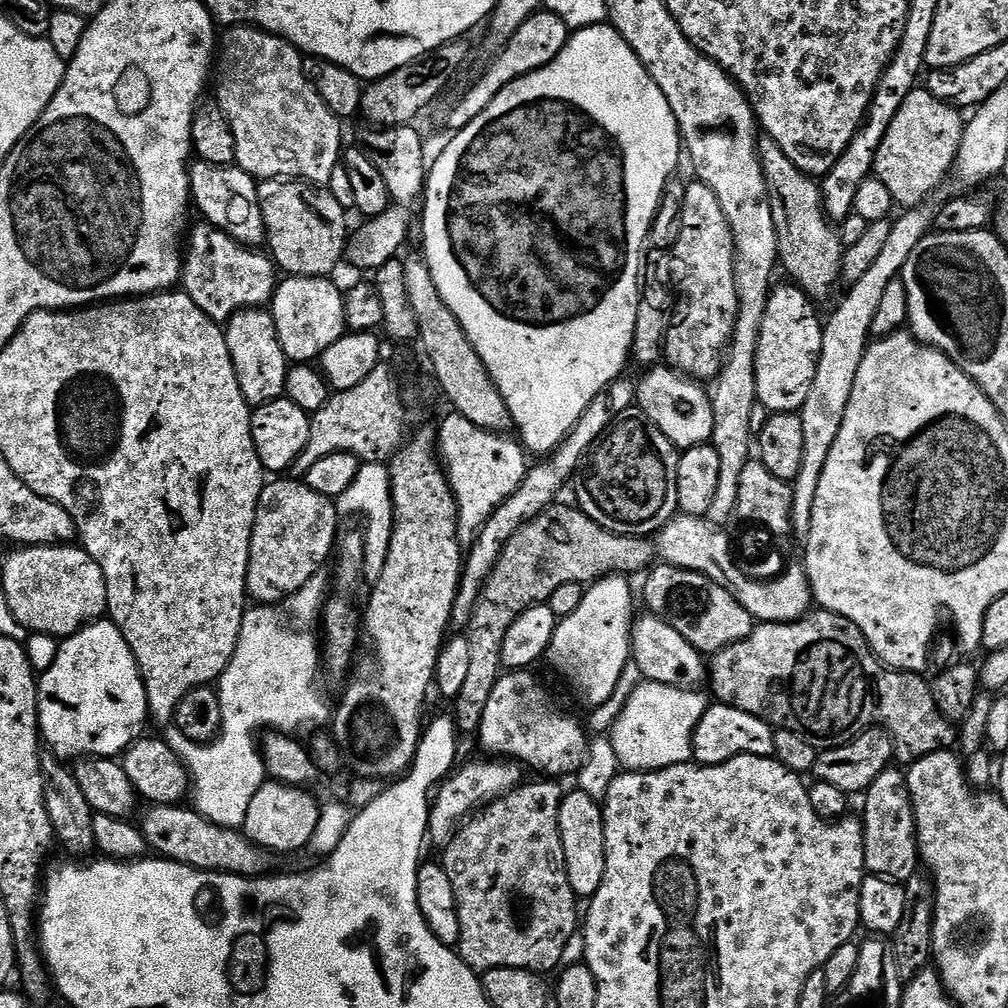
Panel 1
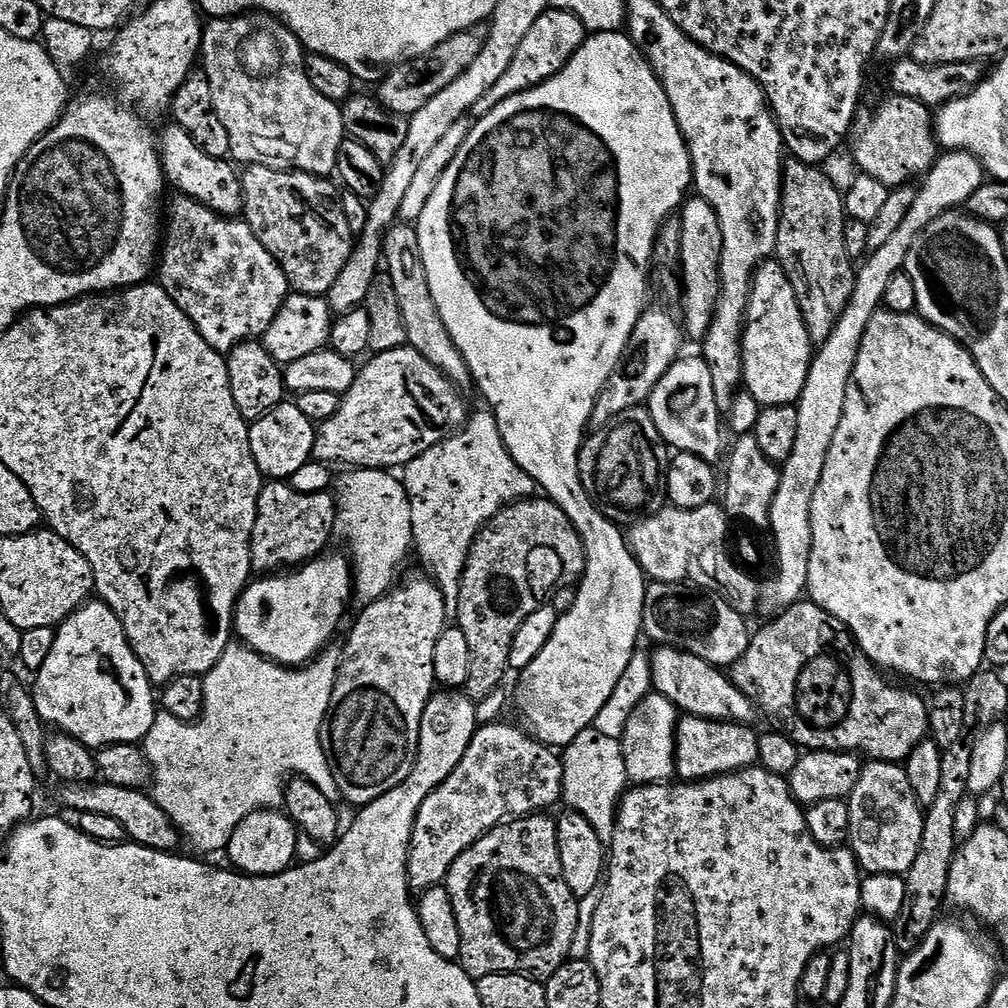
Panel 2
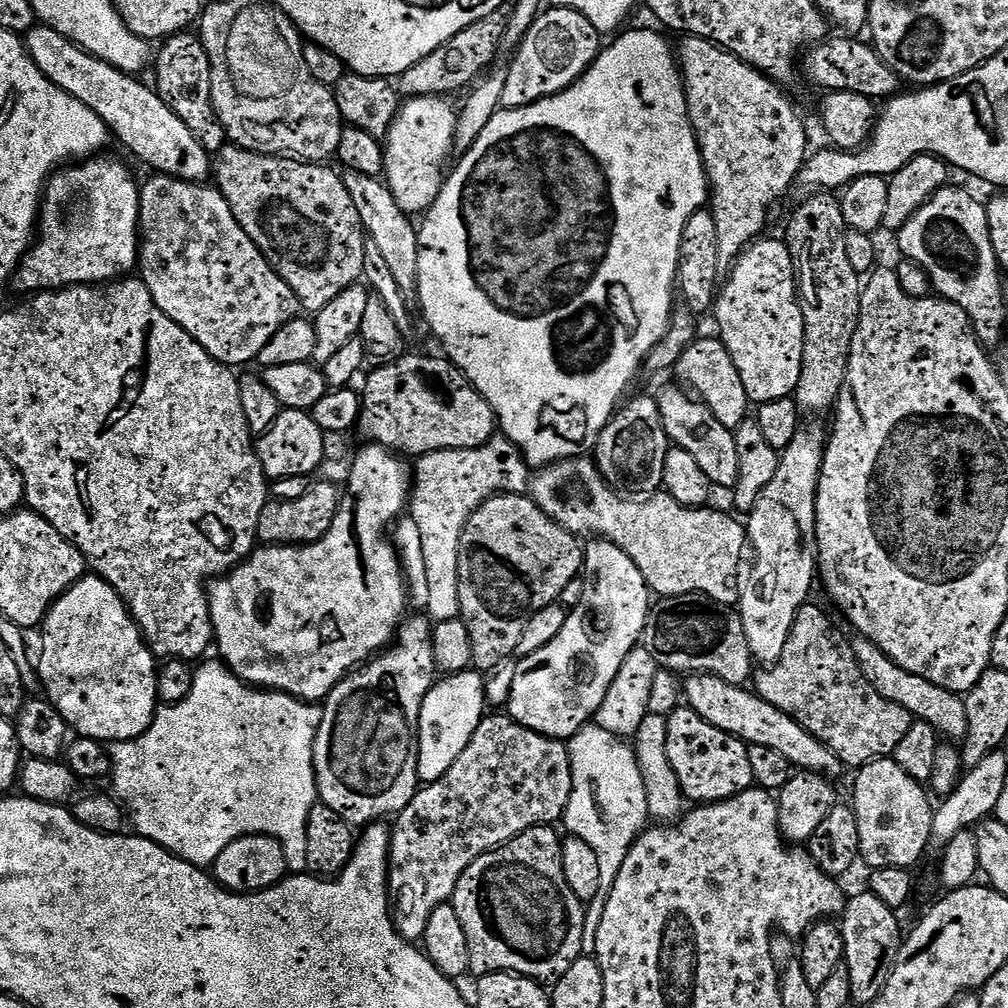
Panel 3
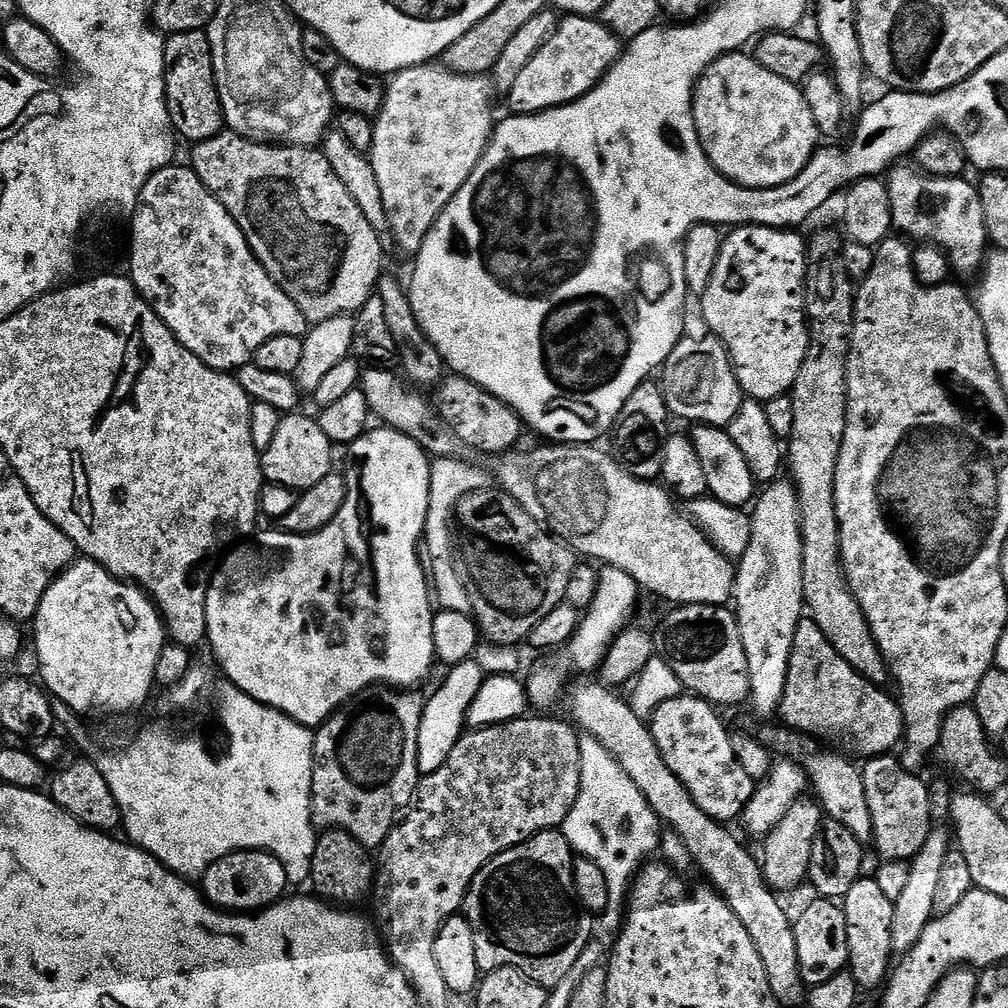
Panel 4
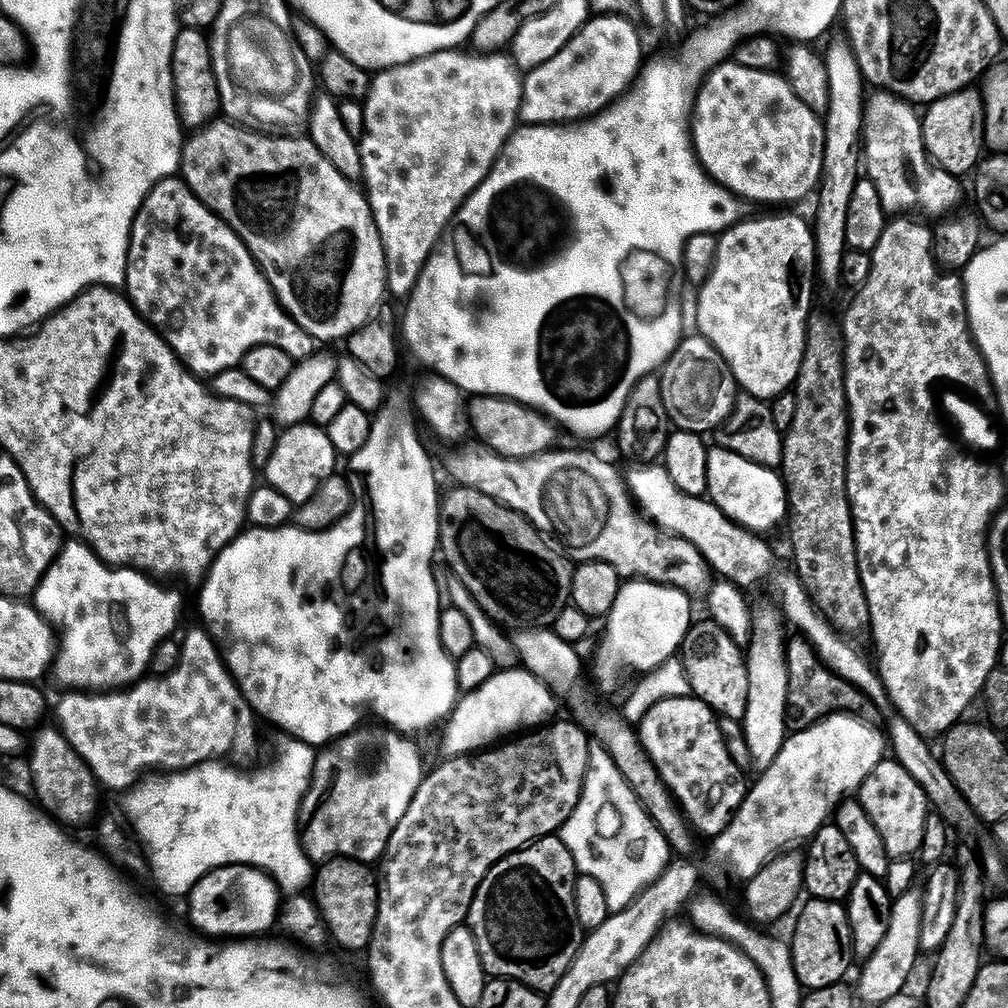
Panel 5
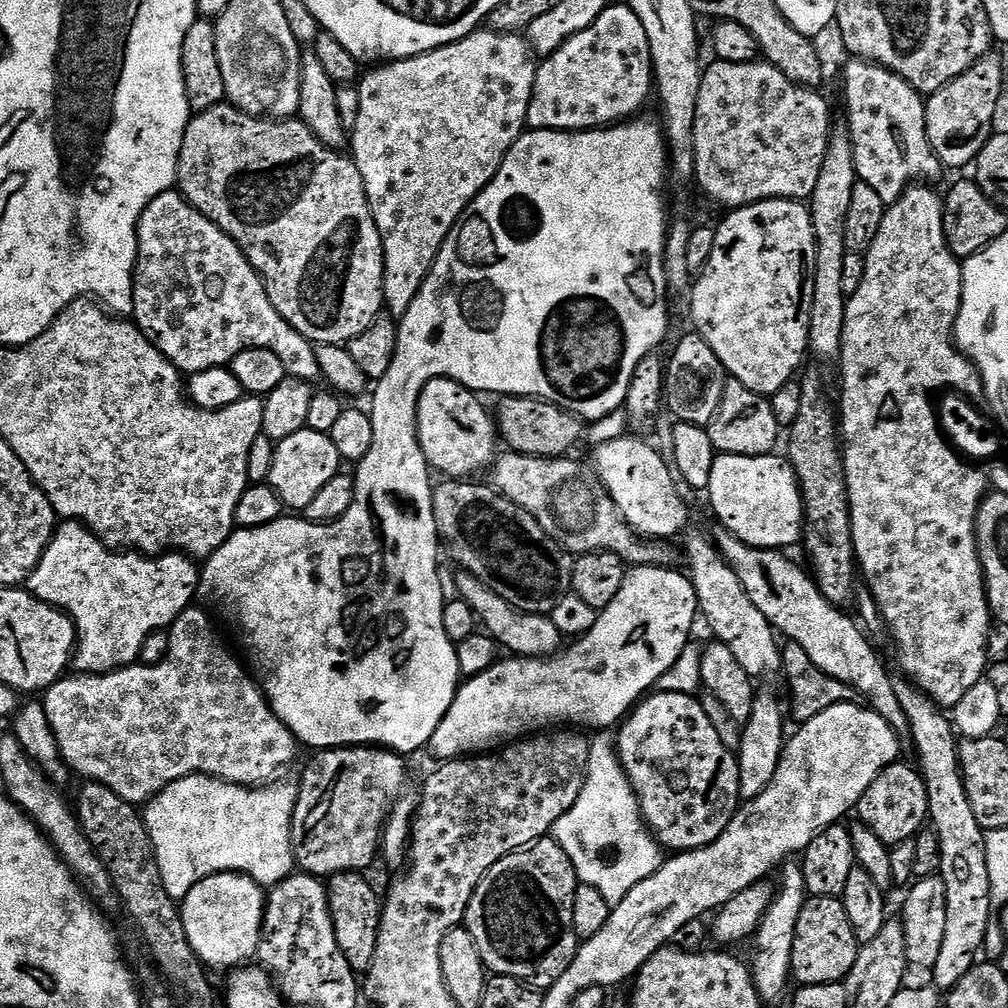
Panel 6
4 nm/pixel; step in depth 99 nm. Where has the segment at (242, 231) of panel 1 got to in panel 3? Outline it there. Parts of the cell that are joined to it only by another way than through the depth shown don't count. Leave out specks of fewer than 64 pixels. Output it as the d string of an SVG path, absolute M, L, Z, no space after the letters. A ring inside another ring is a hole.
M37 23L22 41L34 66L45 78L102 118L109 133L115 139L117 136L142 163L149 164L153 173L196 184L207 181L213 175L213 157L204 149L202 142L190 134L182 118L178 118L178 114L162 102L155 87L148 85L147 88L140 78L118 70L110 62L78 47L73 40L67 40L58 34L58 30L45 24Z

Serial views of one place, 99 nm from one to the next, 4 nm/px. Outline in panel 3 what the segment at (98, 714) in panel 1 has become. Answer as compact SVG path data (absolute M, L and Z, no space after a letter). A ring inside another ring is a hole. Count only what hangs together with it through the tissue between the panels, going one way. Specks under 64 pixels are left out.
M85 574L70 590L52 603L42 625L44 649L38 660L38 679L44 685L47 699L62 714L69 729L77 737L101 742L133 740L152 725L156 717L157 657L147 646L136 619L132 617L124 599L102 577Z

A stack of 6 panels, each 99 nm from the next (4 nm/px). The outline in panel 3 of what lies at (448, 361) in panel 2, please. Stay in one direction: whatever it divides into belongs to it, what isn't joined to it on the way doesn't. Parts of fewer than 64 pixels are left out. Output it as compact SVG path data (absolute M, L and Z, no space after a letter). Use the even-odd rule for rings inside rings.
M345 171L343 173L346 190L358 206L358 214L364 223L365 233L370 237L371 247L380 255L388 276L404 292L415 293L418 289L418 254L420 253L420 234L417 225L412 225L413 217L404 212L394 202L394 194L383 179Z

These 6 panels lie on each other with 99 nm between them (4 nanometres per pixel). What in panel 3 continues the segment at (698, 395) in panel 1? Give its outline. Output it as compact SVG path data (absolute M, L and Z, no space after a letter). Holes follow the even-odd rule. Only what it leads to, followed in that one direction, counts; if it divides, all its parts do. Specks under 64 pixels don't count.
M675 387L666 389L658 396L662 426L669 441L675 447L686 450L686 454L692 455L698 461L698 466L702 466L706 478L710 478L717 489L735 489L738 482L738 446L734 432L722 426L707 405L695 395L689 394L683 387Z

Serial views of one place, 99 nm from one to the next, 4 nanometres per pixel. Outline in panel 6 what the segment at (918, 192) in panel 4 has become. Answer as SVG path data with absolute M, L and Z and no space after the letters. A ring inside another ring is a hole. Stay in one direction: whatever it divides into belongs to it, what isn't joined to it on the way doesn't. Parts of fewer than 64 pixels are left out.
M855 58L847 62L849 64L844 68L844 108L848 111L846 127L852 138L856 175L859 183L870 186L870 190L878 193L878 198L882 198L885 206L894 204L907 188L917 182L936 182L932 180L938 179L942 173L940 159L932 153L926 134L926 100L888 68Z

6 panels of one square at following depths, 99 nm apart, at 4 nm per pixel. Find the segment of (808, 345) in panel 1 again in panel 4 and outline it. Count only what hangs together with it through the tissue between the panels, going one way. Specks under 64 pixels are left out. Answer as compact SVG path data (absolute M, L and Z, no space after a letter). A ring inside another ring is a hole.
M740 226L729 232L732 233L723 237L714 274L702 297L704 320L708 323L707 331L728 349L743 391L751 399L763 402L791 393L792 383L806 358L808 250L805 237L800 237L801 233L796 230Z

